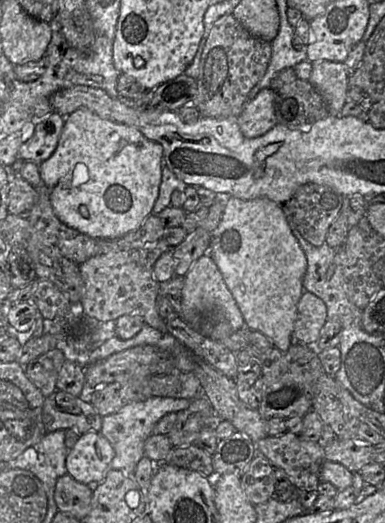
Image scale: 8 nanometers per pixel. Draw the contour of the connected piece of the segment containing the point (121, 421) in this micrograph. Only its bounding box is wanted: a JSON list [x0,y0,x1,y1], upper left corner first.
[100,397,191,474]

